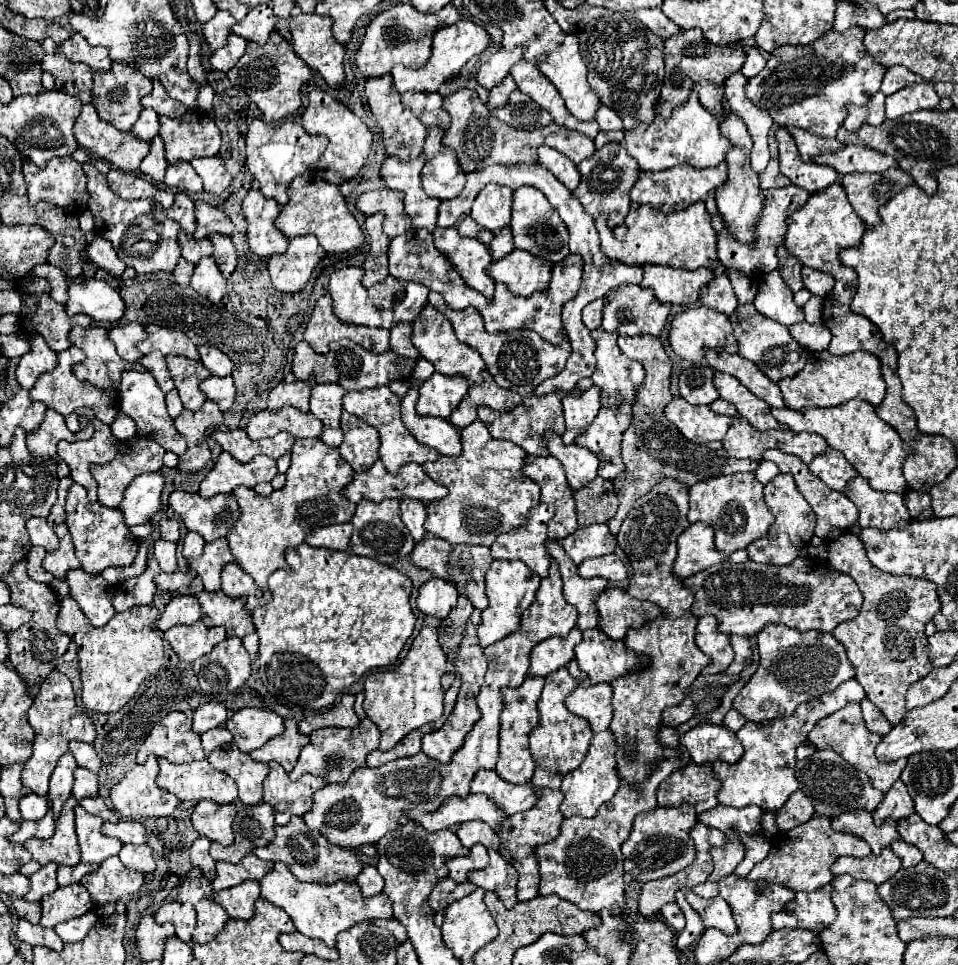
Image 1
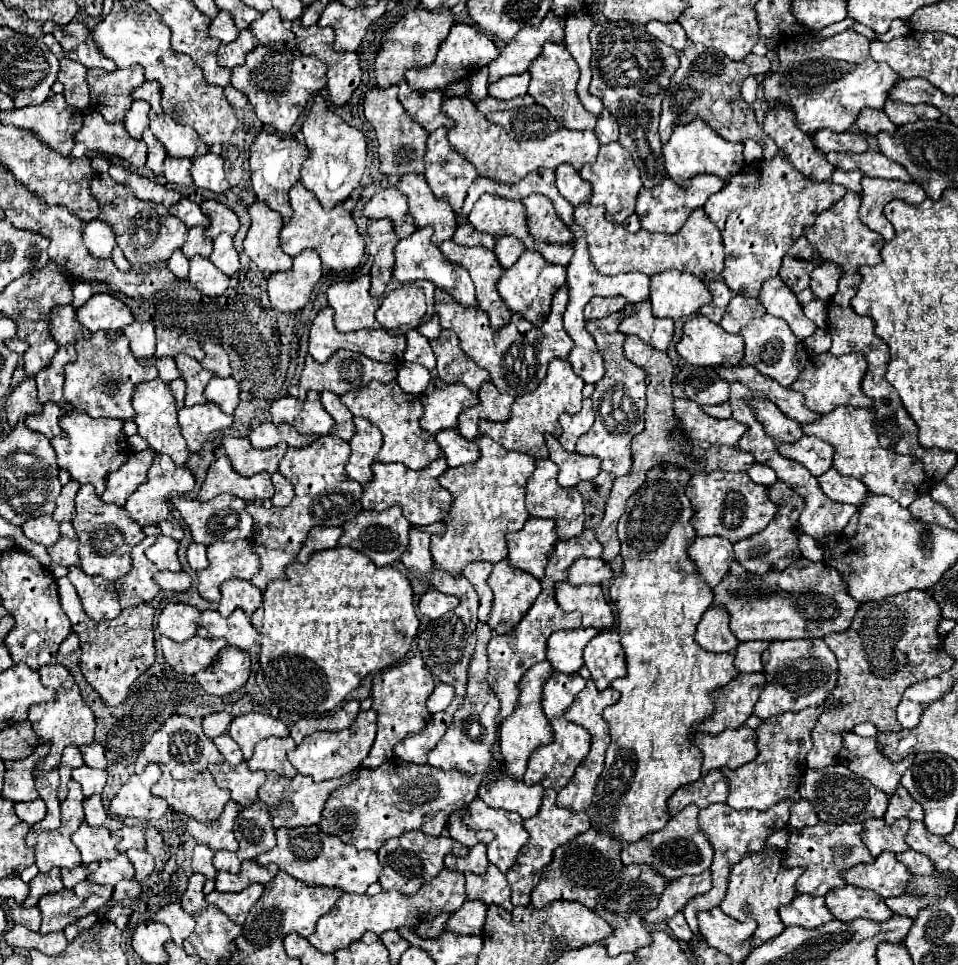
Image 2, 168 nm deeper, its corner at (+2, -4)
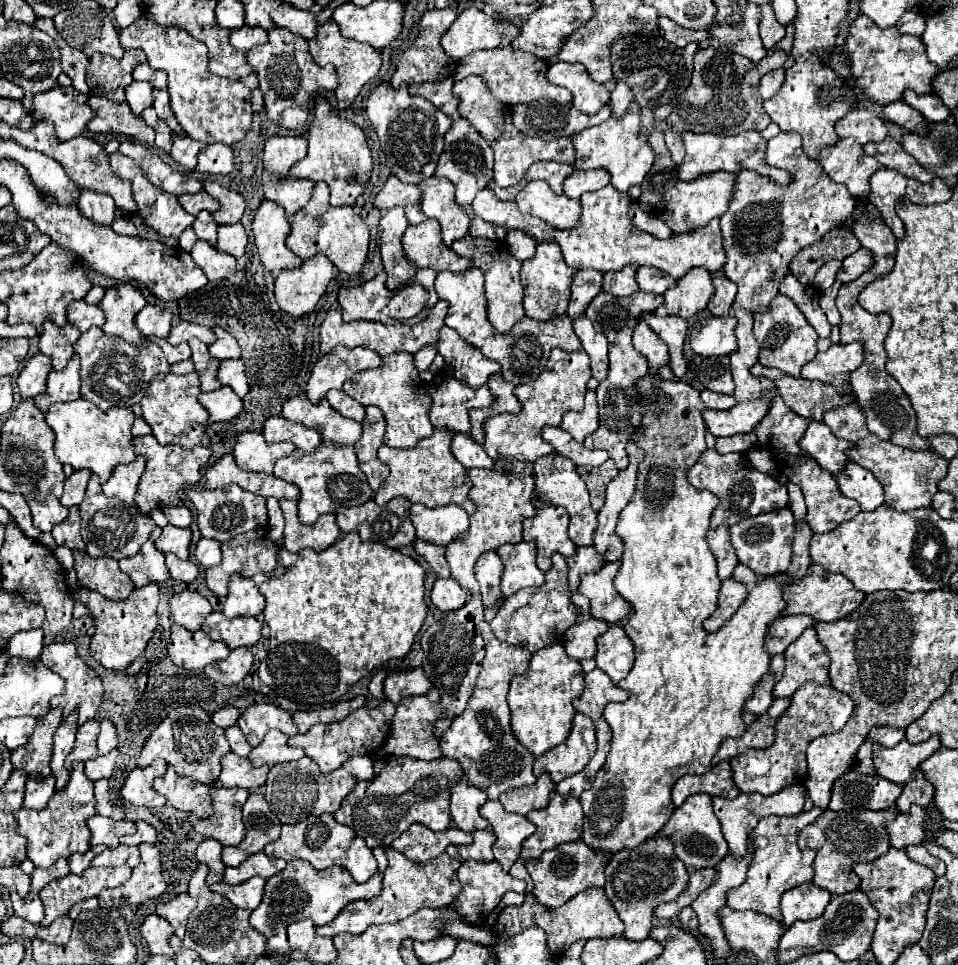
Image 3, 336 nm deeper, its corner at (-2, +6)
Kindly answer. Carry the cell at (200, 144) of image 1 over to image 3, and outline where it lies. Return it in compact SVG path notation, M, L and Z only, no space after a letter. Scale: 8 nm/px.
M154 91L154 109L158 113L158 117L176 133L176 135L186 135L184 129L180 129L180 123L176 121L170 105L168 105L168 91Z

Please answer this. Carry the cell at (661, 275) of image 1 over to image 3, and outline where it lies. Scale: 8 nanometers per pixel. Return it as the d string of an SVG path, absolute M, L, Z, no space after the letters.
M690 269L684 277L676 279L676 285L664 293L664 303L656 313L678 315L682 319L694 317L706 307L714 295L712 277L706 269Z

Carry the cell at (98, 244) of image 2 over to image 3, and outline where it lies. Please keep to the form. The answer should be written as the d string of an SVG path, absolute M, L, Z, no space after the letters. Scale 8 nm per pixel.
M82 191L78 199L78 209L82 217L92 221L94 225L112 225L116 217L116 205L112 197L100 195L94 191Z

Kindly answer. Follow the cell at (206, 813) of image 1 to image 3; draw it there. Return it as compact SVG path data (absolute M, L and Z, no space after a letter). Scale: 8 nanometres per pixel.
M218 787L212 791L214 797L214 815L208 819L198 819L190 815L192 827L204 837L218 839L224 845L236 845L244 839L242 823L242 805L248 799L246 789L224 789Z

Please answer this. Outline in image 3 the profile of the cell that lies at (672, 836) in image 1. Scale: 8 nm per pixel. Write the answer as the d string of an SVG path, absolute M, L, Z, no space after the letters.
M706 793L688 797L684 805L672 813L670 821L660 829L660 833L656 833L656 837L666 837L674 843L674 853L686 865L688 873L694 873L702 867L714 867L728 855L726 839L722 837L720 823L712 811L712 797Z

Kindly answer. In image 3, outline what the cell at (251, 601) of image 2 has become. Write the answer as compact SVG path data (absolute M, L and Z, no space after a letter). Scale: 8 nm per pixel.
M232 575L228 583L228 595L222 613L232 619L238 615L254 615L258 617L264 609L264 595L258 591L256 583L252 579Z

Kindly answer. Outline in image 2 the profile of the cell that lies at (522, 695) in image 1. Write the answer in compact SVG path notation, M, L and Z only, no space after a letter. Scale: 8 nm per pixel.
M540 661L532 669L528 669L526 675L518 683L520 695L518 695L518 703L514 707L514 713L508 715L506 719L502 719L502 725L500 725L500 753L506 761L508 777L512 777L516 781L522 781L532 751L538 749L540 745L552 743L552 739L554 739L552 725L548 723L548 719L544 715L544 709L542 709L542 687L544 687L544 683L548 681L548 677L552 673L554 673L554 669L548 661Z

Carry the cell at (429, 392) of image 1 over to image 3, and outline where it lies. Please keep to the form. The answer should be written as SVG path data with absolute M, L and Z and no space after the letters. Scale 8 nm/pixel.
M434 375L432 383L428 383L428 393L432 397L432 407L428 413L430 423L436 429L448 429L452 433L470 431L468 411L472 407L492 405L488 385L472 389L450 375Z

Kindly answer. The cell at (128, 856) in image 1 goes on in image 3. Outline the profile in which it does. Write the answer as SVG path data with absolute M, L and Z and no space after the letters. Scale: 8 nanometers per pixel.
M140 845L142 861L136 869L132 869L130 881L118 885L114 889L106 889L100 895L100 901L108 907L124 907L124 905L140 905L146 899L160 897L166 889L162 879L160 853L154 845Z

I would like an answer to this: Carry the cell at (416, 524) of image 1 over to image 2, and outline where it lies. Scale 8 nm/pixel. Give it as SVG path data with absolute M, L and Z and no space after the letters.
M412 527L410 529L410 543L402 555L402 563L408 569L414 569L418 575L430 579L434 571L432 553L430 553L430 535Z

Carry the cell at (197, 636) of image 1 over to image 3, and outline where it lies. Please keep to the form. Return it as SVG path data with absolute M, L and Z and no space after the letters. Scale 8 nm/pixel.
M172 625L170 631L168 655L178 667L184 667L188 671L200 671L208 663L222 661L230 653L222 641L212 641L202 629L188 631L180 625Z

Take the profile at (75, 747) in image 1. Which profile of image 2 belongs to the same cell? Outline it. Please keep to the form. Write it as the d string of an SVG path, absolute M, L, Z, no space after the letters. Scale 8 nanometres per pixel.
M94 741L94 743L90 743L90 745L82 745L80 751L82 751L84 763L86 763L88 767L106 769L108 763L106 763L106 757L104 757L104 747L102 747L98 741Z

